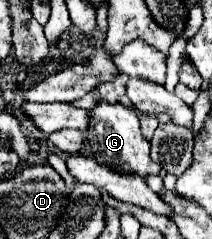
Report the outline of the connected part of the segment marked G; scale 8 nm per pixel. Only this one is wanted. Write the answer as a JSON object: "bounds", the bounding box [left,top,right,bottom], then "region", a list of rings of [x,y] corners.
{"bounds":[85,100,161,176],"region":[[[99,100],[93,108],[93,120],[89,120],[89,128],[85,130],[85,140],[91,146],[91,154],[99,164],[107,164],[117,172],[133,172],[139,176],[159,174],[161,166],[149,158],[149,142],[141,136],[139,116],[121,104],[109,104],[107,100]]]}

